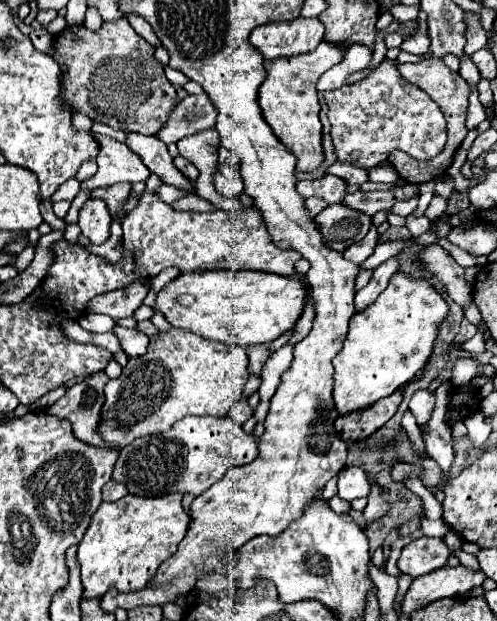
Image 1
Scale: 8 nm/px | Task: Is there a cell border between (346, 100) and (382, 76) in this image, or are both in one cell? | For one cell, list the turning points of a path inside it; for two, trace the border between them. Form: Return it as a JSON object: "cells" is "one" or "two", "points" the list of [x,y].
{"cells":"one","points":[[362,89]]}

